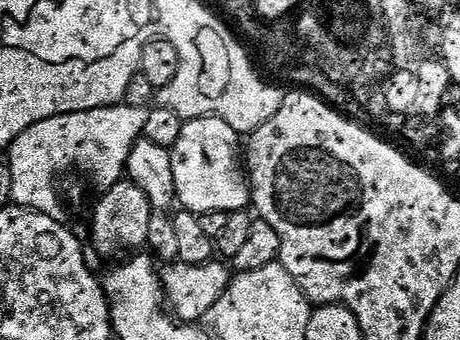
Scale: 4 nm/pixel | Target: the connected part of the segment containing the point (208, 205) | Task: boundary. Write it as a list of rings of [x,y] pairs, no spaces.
[[[195,117],[187,120],[185,124],[183,124],[182,130],[180,131],[180,139],[176,139],[173,149],[170,150],[170,154],[172,155],[172,175],[176,175],[176,191],[178,192],[177,204],[181,206],[183,210],[199,215],[211,213],[212,211],[231,214],[241,213],[251,204],[252,194],[250,192],[247,174],[244,172],[244,161],[240,156],[240,145],[238,149],[238,141],[240,141],[240,134],[238,134],[227,121],[219,117]]]

